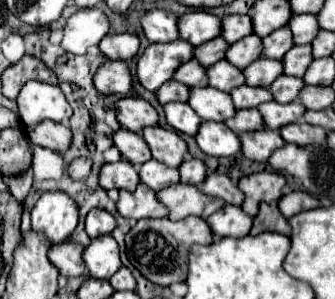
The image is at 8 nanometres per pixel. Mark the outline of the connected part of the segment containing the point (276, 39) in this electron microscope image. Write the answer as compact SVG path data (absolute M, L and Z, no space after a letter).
M288 26L274 30L270 36L264 38L264 56L266 58L274 58L274 60L282 60L284 54L294 46L292 40L292 32L288 30Z

